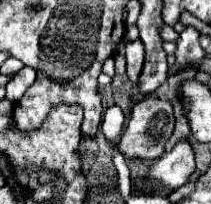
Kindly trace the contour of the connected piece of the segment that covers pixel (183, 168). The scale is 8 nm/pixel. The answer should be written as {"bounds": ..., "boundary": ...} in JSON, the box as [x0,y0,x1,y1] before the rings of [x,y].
{"bounds":[149,141,195,187],"boundary":[[[177,141],[175,147],[165,153],[159,161],[151,165],[149,175],[153,179],[163,179],[163,187],[181,187],[187,183],[189,175],[195,171],[193,149],[187,141]]]}

